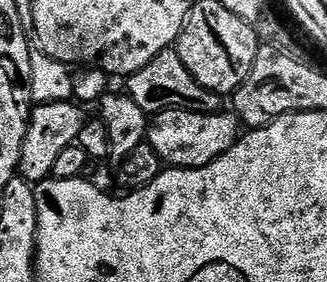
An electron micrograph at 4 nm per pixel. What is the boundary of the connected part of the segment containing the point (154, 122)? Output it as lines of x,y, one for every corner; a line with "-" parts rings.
164,108
149,122
147,143
155,146
155,154
175,168
202,168
218,160
239,139
239,121
228,111
203,114
178,108

